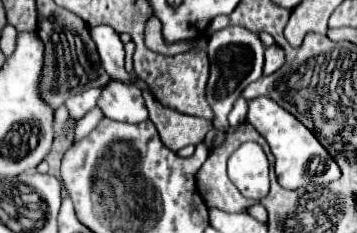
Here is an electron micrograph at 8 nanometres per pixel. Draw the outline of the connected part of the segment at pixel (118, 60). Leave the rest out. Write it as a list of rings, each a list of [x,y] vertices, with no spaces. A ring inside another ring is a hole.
[[[94,26],[90,28],[90,36],[96,42],[102,68],[106,68],[110,78],[130,84],[136,78],[136,74],[128,74],[124,70],[124,44],[118,32],[110,26]]]

